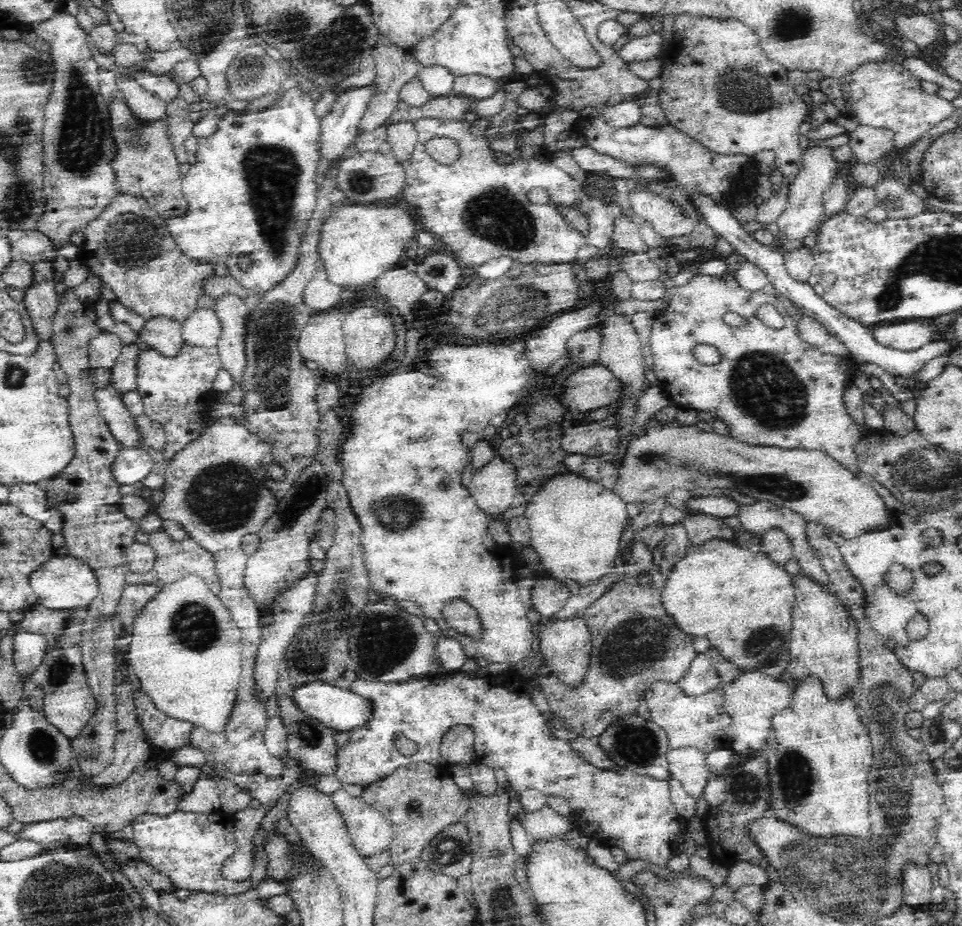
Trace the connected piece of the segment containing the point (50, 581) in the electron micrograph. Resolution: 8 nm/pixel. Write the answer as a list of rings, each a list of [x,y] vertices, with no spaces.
[[[52,556],[49,560],[42,561],[28,576],[28,583],[35,593],[37,603],[45,608],[54,610],[74,610],[87,606],[92,598],[98,594],[98,583],[92,573],[92,568],[82,559],[74,556]]]

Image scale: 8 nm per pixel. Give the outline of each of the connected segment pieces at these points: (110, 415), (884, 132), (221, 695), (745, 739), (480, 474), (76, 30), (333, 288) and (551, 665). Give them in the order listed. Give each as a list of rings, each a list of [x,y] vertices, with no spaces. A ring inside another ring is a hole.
[[[93,385],[93,395],[99,408],[99,414],[106,419],[110,430],[120,444],[140,443],[133,416],[128,412],[121,397],[110,391],[110,388],[96,385]]]
[[[858,124],[848,132],[848,142],[854,160],[875,163],[894,149],[897,130],[894,128],[871,128]]]
[[[195,575],[184,576],[175,581],[171,581],[170,584],[163,584],[159,589],[159,592],[142,608],[137,616],[136,620],[131,627],[130,638],[117,638],[114,641],[114,651],[115,654],[125,654],[129,653],[129,663],[136,676],[140,680],[141,688],[143,693],[146,694],[156,705],[159,710],[164,711],[167,715],[176,717],[179,719],[186,719],[191,723],[203,726],[212,732],[218,732],[228,720],[232,708],[234,707],[234,702],[237,697],[238,681],[241,671],[241,656],[240,654],[240,636],[238,636],[239,629],[236,628],[236,636],[232,636],[232,630],[234,630],[235,621],[232,619],[231,612],[226,607],[226,604],[219,598],[218,594],[210,590],[209,585]]]
[[[745,671],[733,681],[725,682],[726,712],[731,716],[731,749],[746,754],[763,751],[772,731],[772,718],[790,705],[793,683],[787,678],[774,679],[758,671]]]
[[[494,448],[490,460],[472,471],[469,489],[478,507],[487,515],[502,514],[517,493],[517,474],[516,463]]]
[[[60,10],[31,29],[50,46],[55,68],[42,134],[45,205],[43,215],[35,222],[35,230],[47,236],[57,256],[62,248],[67,251],[73,247],[72,236],[84,233],[118,192],[113,163],[118,159],[119,149],[113,135],[109,102],[99,92],[99,73],[104,68],[94,58],[88,46],[88,32],[80,26],[80,20],[72,12]]]
[[[318,268],[302,291],[303,303],[313,312],[324,313],[340,304],[340,294],[345,290],[338,284],[326,280],[325,270]]]
[[[577,617],[548,627],[544,627],[544,622],[541,624],[540,649],[544,653],[546,665],[551,670],[550,674],[556,675],[570,688],[580,688],[582,684],[586,684],[586,674],[590,668],[593,648],[593,639],[586,622]]]

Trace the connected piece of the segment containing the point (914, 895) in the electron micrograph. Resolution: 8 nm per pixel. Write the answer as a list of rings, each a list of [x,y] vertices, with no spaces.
[[[910,864],[905,868],[906,905],[916,907],[932,902],[932,875],[927,865]]]

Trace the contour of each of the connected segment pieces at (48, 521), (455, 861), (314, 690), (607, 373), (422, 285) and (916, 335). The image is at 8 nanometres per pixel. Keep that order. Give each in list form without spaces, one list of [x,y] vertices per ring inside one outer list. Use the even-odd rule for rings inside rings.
[[[18,484],[10,487],[9,503],[17,506],[20,512],[44,525],[48,533],[58,533],[62,517],[47,501],[45,492],[36,484]]]
[[[464,819],[447,824],[426,844],[418,857],[436,872],[454,878],[468,874],[471,867],[468,826]]]
[[[314,682],[306,684],[305,687],[296,688],[294,694],[296,703],[304,713],[318,719],[335,732],[348,733],[358,728],[366,728],[374,716],[374,704],[370,698],[350,690],[343,690],[336,685]]]
[[[601,363],[572,370],[566,380],[564,401],[570,410],[586,412],[620,400],[626,390],[616,373]]]
[[[404,265],[396,266],[379,276],[368,288],[375,291],[375,297],[391,302],[404,319],[406,352],[402,364],[417,367],[418,340],[423,337],[415,325],[415,309],[430,285],[416,271],[408,271]]]
[[[918,320],[880,325],[872,332],[880,343],[910,352],[924,348],[934,340],[932,328]]]

